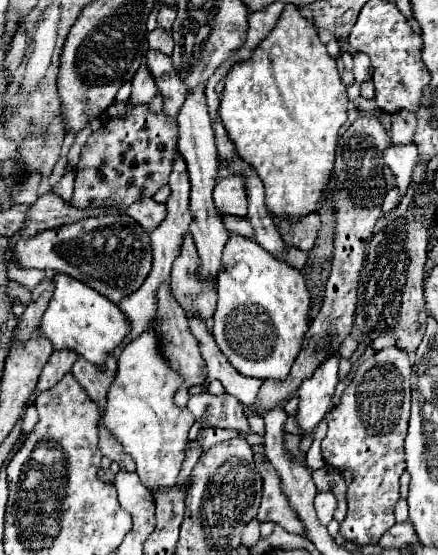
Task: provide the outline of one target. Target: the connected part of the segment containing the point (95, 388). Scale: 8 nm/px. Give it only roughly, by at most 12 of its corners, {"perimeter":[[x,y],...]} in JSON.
{"perimeter":[[117,354],[107,370],[97,370],[85,358],[73,364],[75,380],[105,412],[109,386],[117,374]]}

